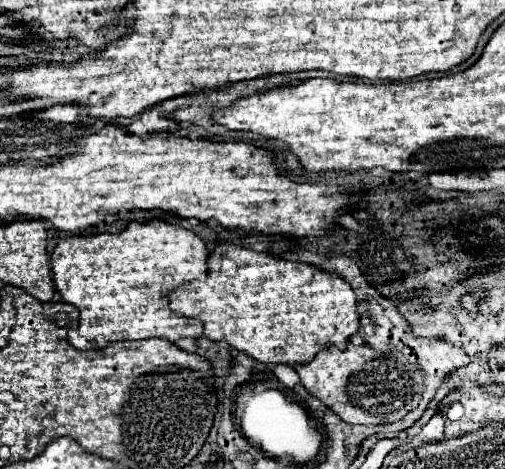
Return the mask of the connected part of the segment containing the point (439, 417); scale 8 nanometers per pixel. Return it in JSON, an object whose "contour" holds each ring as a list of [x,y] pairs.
{"contour":[[[437,410],[437,414],[433,414],[433,418],[423,426],[423,430],[419,432],[419,440],[423,442],[435,442],[435,440],[443,440],[443,424],[445,418],[443,414],[439,414],[441,410]]]}

